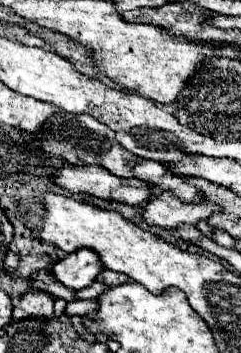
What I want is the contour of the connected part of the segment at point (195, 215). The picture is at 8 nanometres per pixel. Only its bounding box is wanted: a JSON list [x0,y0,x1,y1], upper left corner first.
[142,191,218,229]

